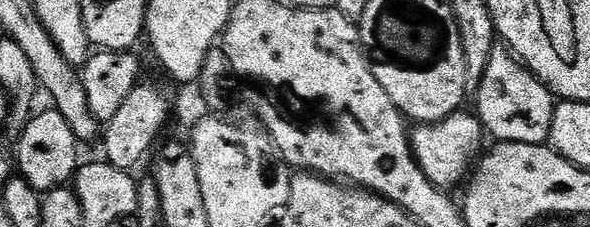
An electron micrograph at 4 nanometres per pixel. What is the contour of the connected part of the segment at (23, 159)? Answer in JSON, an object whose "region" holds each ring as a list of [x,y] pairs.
{"region":[[[53,108],[47,110],[39,109],[37,113],[31,117],[25,126],[21,127],[18,138],[18,158],[16,154],[16,166],[20,169],[21,177],[28,180],[28,184],[32,184],[32,188],[36,188],[39,192],[48,190],[57,190],[65,187],[66,182],[75,177],[80,165],[78,159],[78,149],[80,143],[76,135],[72,132],[72,128],[68,128],[68,120],[64,120],[64,116],[60,116],[60,112]]]}

